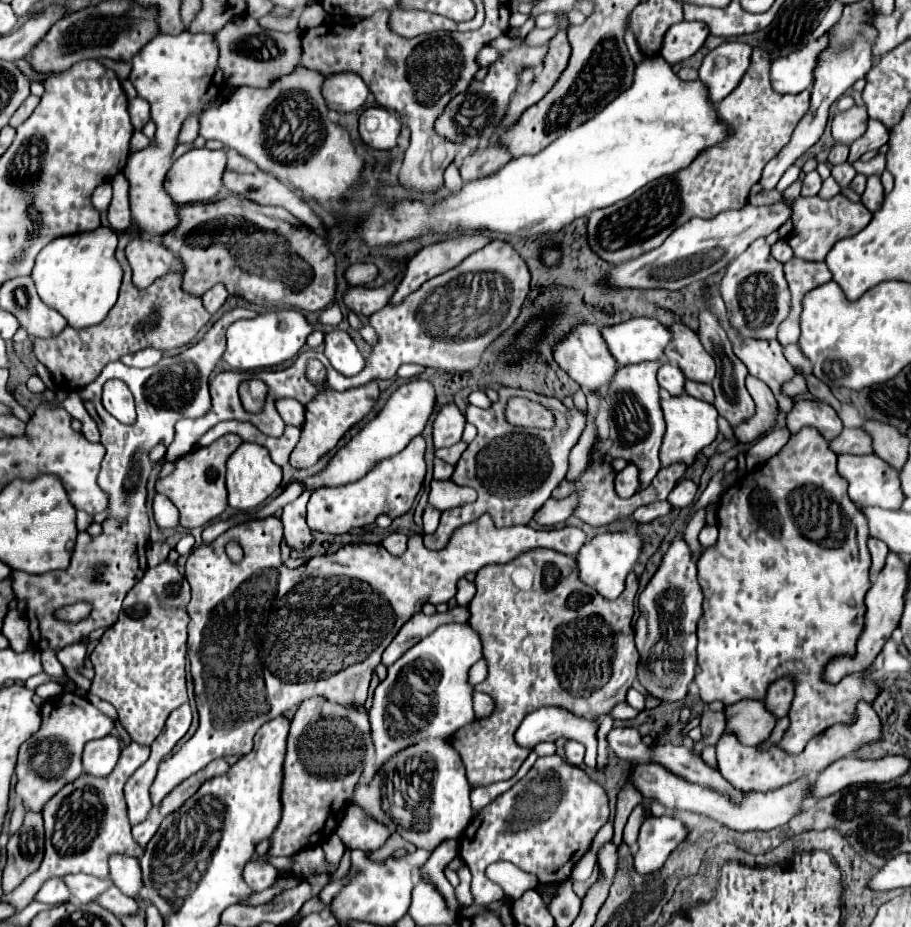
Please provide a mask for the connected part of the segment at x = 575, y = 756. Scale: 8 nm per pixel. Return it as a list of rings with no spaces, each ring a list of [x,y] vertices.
[[[568,740],[566,742],[566,760],[574,766],[580,766],[582,760],[584,760],[584,746],[580,742]]]

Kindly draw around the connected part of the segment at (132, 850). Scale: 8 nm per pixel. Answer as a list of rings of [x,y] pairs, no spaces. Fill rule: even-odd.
[[[130,742],[122,754],[120,760],[114,768],[104,778],[82,774],[82,778],[76,778],[68,786],[64,786],[50,802],[44,806],[44,830],[46,830],[46,852],[40,868],[30,874],[14,892],[4,896],[4,902],[14,904],[18,910],[26,908],[40,886],[56,876],[66,876],[66,874],[92,874],[98,878],[108,878],[110,868],[108,860],[112,854],[126,854],[126,856],[136,856],[142,858],[144,848],[134,842],[132,832],[130,832],[130,822],[126,816],[126,802],[122,788],[126,780],[148,760],[150,748]]]

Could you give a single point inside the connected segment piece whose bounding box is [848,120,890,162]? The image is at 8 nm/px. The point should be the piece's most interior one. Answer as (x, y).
(876, 135)

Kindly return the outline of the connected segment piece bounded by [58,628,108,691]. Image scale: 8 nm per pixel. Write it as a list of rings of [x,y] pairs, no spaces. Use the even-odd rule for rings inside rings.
[[[108,628],[97,629],[89,634],[88,640],[86,640],[86,642],[70,644],[70,646],[66,646],[66,648],[62,648],[62,650],[58,652],[58,660],[60,660],[60,664],[64,666],[64,670],[66,670],[66,676],[68,676],[70,680],[74,680],[76,686],[86,691],[90,690],[91,681],[82,676],[82,672],[80,672],[80,668],[84,666],[86,648],[88,648],[88,644],[90,644],[92,640],[100,638],[107,629]]]

